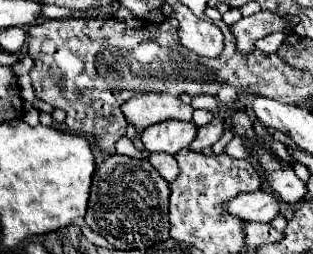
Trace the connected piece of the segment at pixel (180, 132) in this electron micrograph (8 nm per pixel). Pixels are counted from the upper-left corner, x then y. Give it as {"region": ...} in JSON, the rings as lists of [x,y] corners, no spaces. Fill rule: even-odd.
{"region":[[[165,120],[161,124],[145,128],[141,142],[149,152],[177,154],[179,150],[187,148],[195,136],[197,136],[197,126],[193,122]]]}

